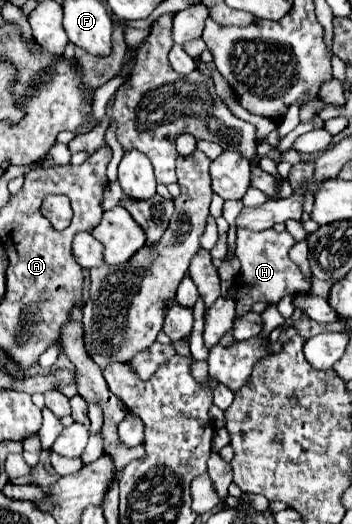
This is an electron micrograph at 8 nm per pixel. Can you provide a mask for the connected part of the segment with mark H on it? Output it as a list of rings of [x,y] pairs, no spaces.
[[[247,228],[237,230],[235,254],[241,262],[241,274],[237,276],[237,316],[245,314],[253,302],[279,302],[283,296],[295,294],[297,290],[311,290],[311,278],[289,258],[289,248],[295,238],[289,232],[277,234],[273,228],[253,232]]]

